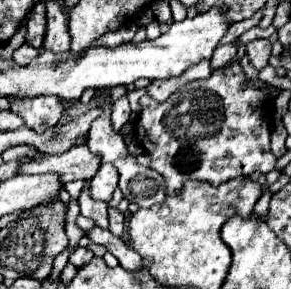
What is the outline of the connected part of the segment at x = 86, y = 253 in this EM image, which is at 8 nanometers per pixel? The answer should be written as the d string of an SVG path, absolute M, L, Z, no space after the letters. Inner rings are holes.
M77 246L77 248L71 252L69 262L71 262L75 268L81 268L81 266L83 266L83 264L87 264L91 258L93 258L93 252L91 252L91 250Z

